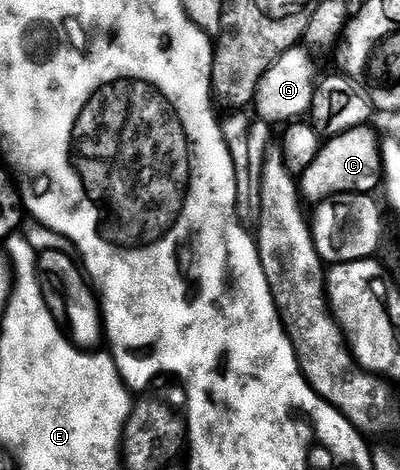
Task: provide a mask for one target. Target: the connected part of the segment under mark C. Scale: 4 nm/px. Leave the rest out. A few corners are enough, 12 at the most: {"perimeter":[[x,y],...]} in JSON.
{"perimeter":[[368,127],[333,136],[298,184],[305,202],[375,194],[380,141]]}

